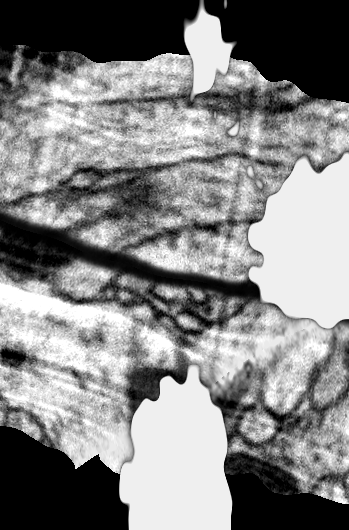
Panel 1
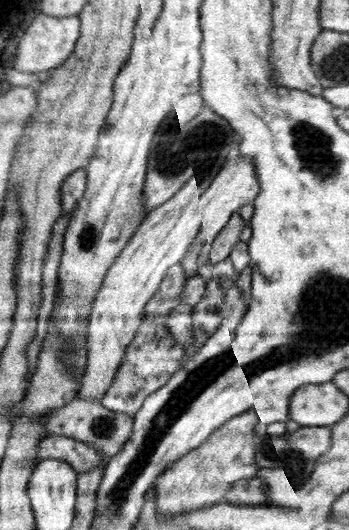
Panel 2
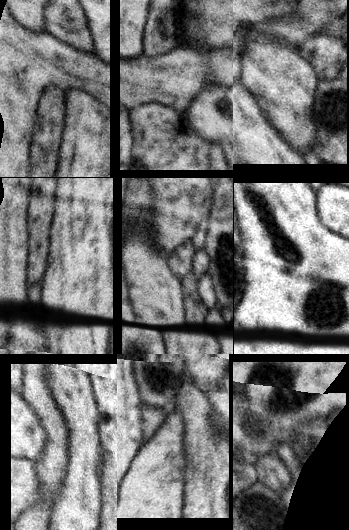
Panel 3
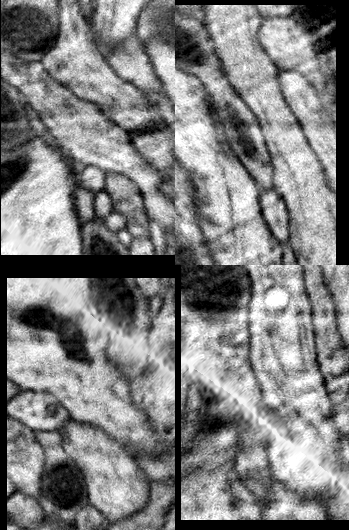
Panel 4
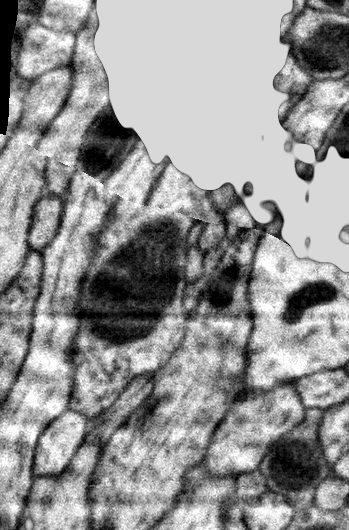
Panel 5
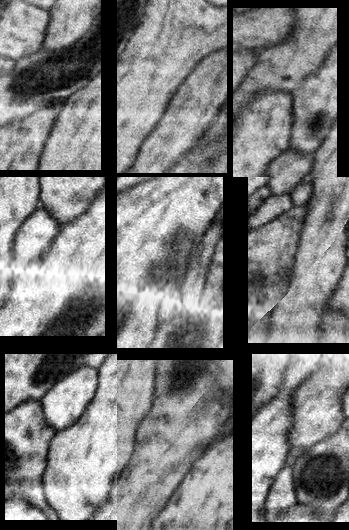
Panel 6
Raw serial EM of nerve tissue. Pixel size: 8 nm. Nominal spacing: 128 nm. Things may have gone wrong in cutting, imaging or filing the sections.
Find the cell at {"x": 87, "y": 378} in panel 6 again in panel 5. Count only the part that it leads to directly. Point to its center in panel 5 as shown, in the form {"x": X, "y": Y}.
{"x": 63, "y": 435}

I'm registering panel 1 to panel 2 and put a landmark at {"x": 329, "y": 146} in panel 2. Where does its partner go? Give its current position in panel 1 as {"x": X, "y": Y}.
{"x": 20, "y": 376}

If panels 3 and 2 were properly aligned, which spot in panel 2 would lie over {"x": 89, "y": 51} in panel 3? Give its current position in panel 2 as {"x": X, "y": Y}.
{"x": 43, "y": 439}

